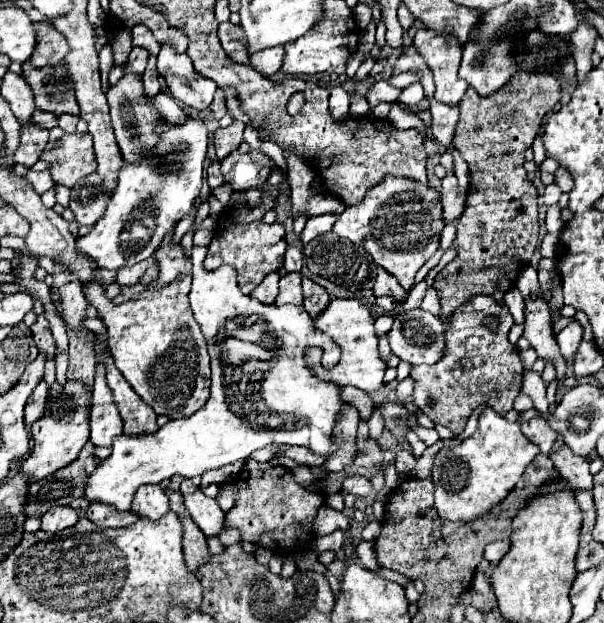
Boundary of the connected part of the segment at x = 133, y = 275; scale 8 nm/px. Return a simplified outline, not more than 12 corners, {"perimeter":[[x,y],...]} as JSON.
{"perimeter":[[154,255],[132,267],[122,267],[116,281],[122,285],[138,285]]}

